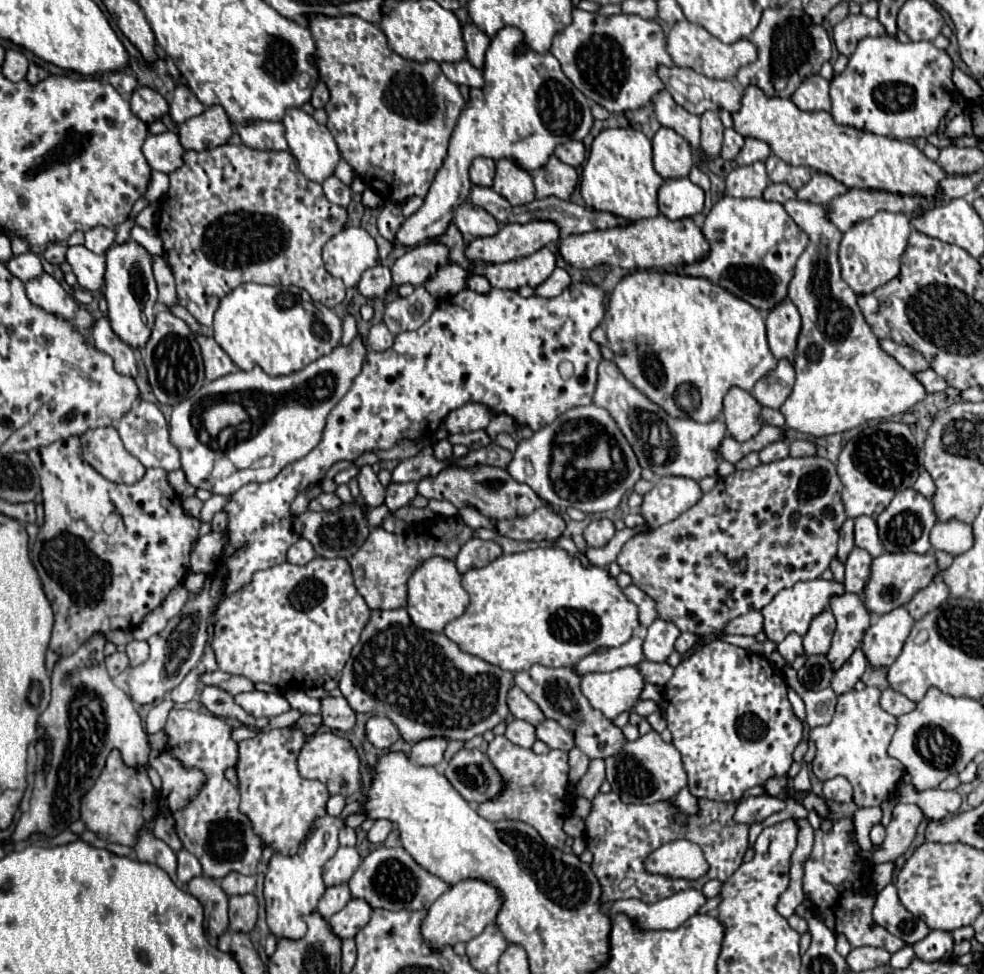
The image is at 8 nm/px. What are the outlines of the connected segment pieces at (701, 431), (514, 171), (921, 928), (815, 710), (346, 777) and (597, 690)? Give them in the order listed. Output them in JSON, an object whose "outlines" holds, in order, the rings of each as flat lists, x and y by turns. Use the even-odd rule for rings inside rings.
{"outlines":[[[602,359,598,365,598,385,594,391,594,403,606,409,628,443,632,445,642,467,652,469,656,475,682,475,690,479,704,479,708,475,716,475,720,457,718,445,726,435,726,425,720,419,710,423,698,423,694,419,676,419,670,417,662,407,652,403,642,391,626,381,614,361],[656,449,664,451,664,459,656,461]],[[506,157,496,161,496,177,492,189,512,205,526,205,534,201,534,183,530,171,522,169,518,163]],[[892,883,878,893,872,909,872,919,876,925,884,927,888,933,900,937,910,945,914,945,930,933,922,919,914,917,904,905,900,905,898,893]],[[786,665,784,667,784,677,786,677,786,683,790,689,794,689,804,705,806,705,806,723,812,729,818,727,818,725,828,725,832,721,832,715,834,715,834,707,836,707,836,693,826,687,826,689,820,689,820,691,810,691,806,689,798,677,796,677,796,671]],[[332,731,316,733,300,751,298,755,298,771,306,779,318,779,322,781,330,795,342,795,342,797,356,797,362,791,362,763,358,757,358,751,352,747,352,743]],[[622,667,610,673,588,673,582,677,582,693,592,707,600,709,608,719,616,719,622,711,638,703,644,677,636,667]]]}

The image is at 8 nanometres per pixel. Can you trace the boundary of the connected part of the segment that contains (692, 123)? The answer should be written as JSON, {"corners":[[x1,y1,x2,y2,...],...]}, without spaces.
{"corners":[[658,91,652,97,654,115,660,121,660,125,674,129,678,135,682,135,694,149,698,147,700,137,700,117,694,113,688,113,684,107,680,107,668,91]]}

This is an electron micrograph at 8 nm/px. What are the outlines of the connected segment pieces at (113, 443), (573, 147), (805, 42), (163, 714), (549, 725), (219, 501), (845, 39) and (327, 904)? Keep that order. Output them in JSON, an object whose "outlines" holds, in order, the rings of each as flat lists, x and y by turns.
{"outlines":[[[98,427,82,437,82,457,108,481,132,485,146,471,144,465,126,453,114,427]],[[568,141,568,143,562,143,554,149,554,155,562,161,562,163,568,163,572,167,580,167,586,159,586,151,584,151,584,145,582,141]],[[782,5,780,9,766,9,750,39,758,47,758,59,740,67,736,79,744,87,758,85,768,97,792,97,792,93,804,79,800,75,800,69,808,63,810,55,814,55,816,43,822,43,822,61,828,61,832,51,824,25,814,23,802,9,788,9,786,5]],[[164,699,164,701,156,703,156,705,150,709,150,713,148,713,148,717,146,717,146,733,148,733,148,735,154,735,154,733,158,733,158,731,164,729,168,711,170,711,172,707,174,707,174,703,172,703,170,699]],[[546,719,542,721,542,725,536,727,536,737,540,741,544,741,550,749,562,749,562,751,570,751,574,747,574,735,566,729,562,729,556,721]],[[212,495,212,497,210,497,210,499,204,503,204,507,202,507,202,513,200,513,200,521,212,521,214,513,222,511,222,509,224,509,224,505,226,505,228,501,230,501,230,497,228,497,228,495]],[[848,15,844,21,840,21,834,27,834,43,836,49,850,57,864,37,880,37,884,33,884,27,878,19,868,19,866,15]],[[334,885,334,887,328,887,326,893,322,895,320,903,318,903,318,913,324,917,324,919,330,919,334,913,338,913,346,903,350,901,350,889,348,885]]]}

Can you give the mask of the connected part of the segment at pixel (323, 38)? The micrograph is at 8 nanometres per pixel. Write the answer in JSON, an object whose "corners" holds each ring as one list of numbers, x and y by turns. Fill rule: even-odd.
{"corners":[[312,15,308,29,316,41,316,69,330,89,330,101,324,107,328,113,326,127,334,133,342,159,386,201,404,203,414,195,426,197,436,171,446,159,448,141,460,117,460,109,466,105,458,85,446,79,436,61,418,63,394,53,386,45,386,35,356,15]]}

